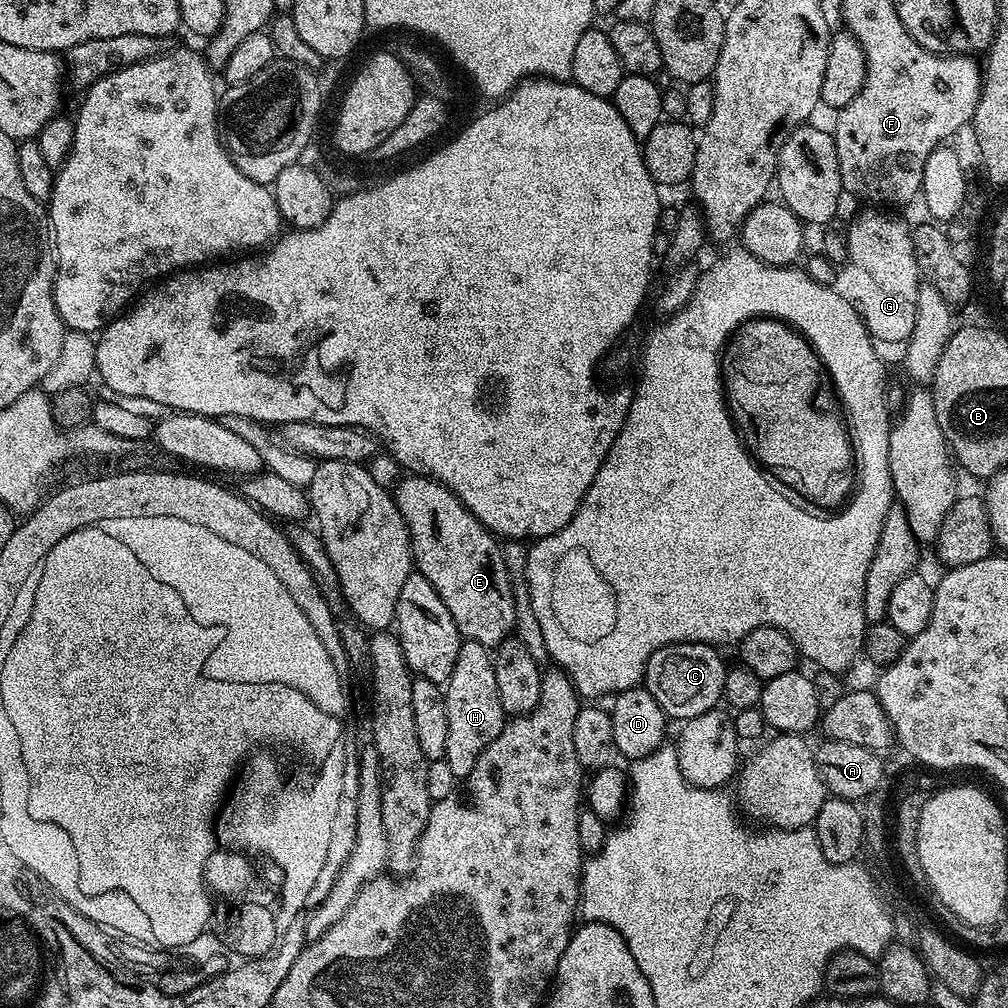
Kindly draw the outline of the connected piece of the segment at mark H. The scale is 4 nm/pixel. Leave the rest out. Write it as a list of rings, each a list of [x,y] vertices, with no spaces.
[[[464,640],[458,650],[458,662],[454,662],[454,674],[450,674],[443,689],[446,702],[446,750],[444,759],[458,778],[467,778],[474,770],[474,762],[502,734],[506,714],[502,710],[502,698],[498,694],[498,678],[494,678],[493,653],[473,640]]]

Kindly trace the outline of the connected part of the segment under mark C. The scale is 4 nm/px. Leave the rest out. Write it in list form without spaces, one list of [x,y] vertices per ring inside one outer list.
[[[667,644],[646,662],[643,687],[658,702],[665,717],[685,722],[721,703],[726,663],[711,644]]]

